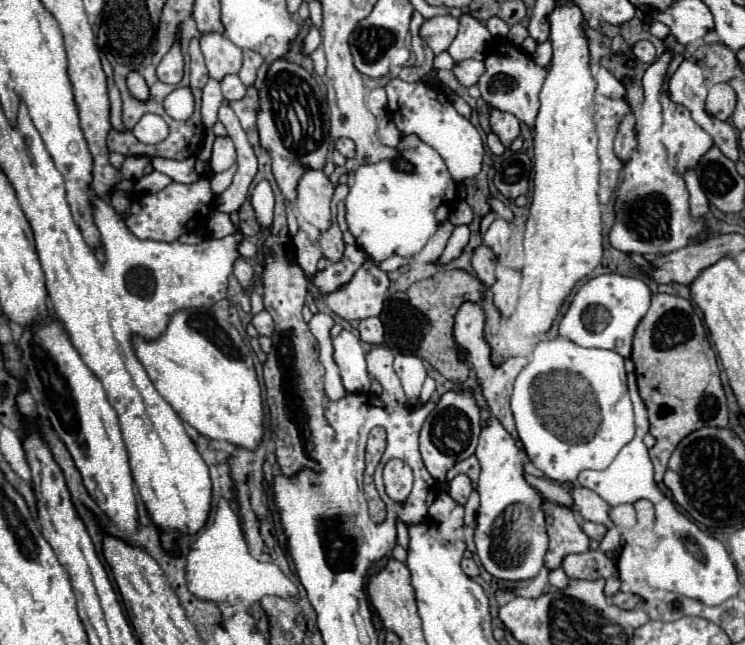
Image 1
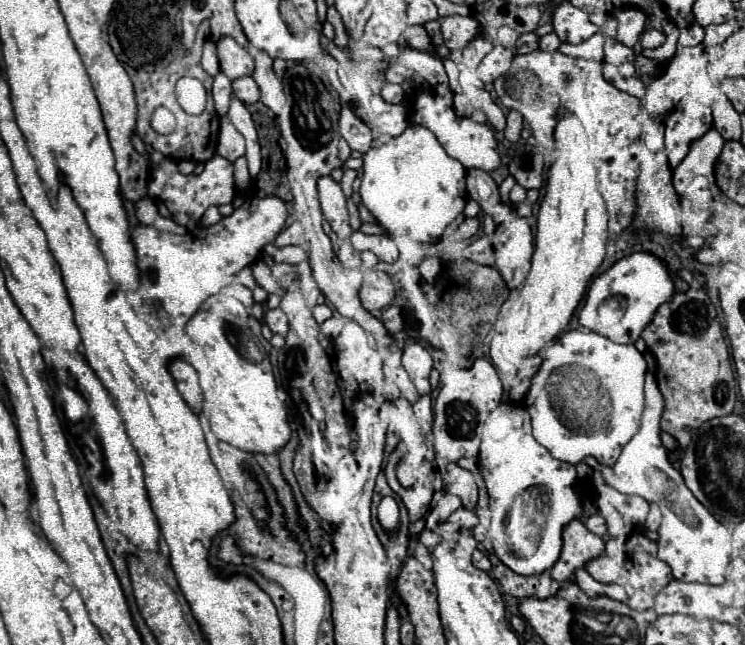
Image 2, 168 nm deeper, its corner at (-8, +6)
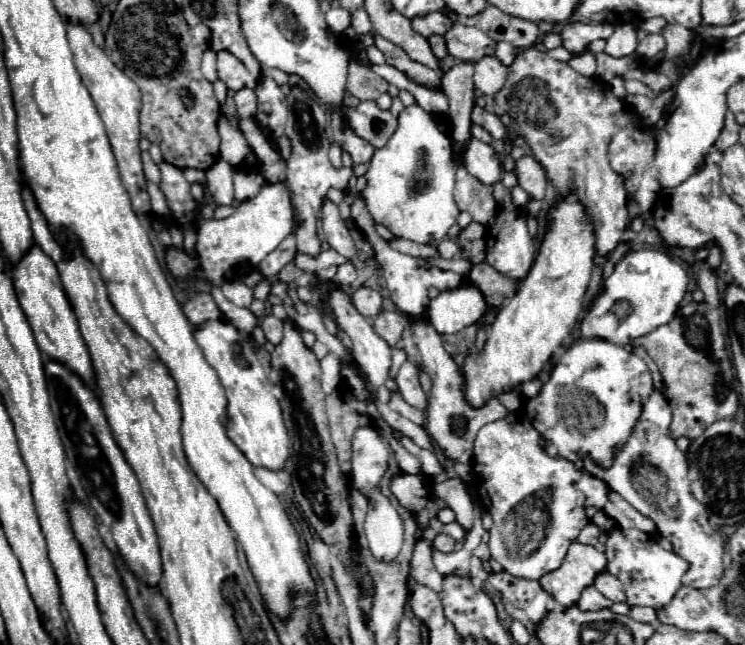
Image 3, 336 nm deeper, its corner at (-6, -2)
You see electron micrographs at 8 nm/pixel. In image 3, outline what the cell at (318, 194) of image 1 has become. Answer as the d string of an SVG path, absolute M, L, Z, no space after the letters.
M323 201L321 225L323 225L323 233L325 233L327 245L331 249L335 249L339 255L343 255L345 259L353 261L357 257L355 241L351 237L351 231L349 231L347 221L339 215L337 205L333 205L331 201Z

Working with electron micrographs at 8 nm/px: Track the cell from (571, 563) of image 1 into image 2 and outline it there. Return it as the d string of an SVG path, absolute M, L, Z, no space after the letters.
M601 555L593 561L589 561L585 565L585 571L597 579L599 583L617 583L617 585L625 585L625 571L623 571L623 565L615 563L611 557L607 555Z

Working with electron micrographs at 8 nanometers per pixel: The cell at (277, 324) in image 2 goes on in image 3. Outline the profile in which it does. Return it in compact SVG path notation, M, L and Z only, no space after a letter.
M267 315L259 325L261 325L261 329L263 329L263 333L265 333L265 339L267 339L269 343L277 345L277 343L281 341L281 337L283 337L283 321L275 319L273 315Z

